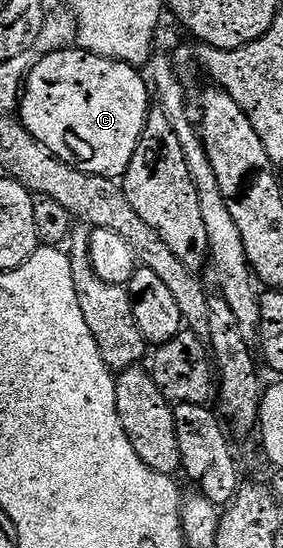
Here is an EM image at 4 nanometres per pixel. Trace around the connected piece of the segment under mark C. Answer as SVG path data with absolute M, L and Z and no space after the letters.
M62 48L55 52L43 56L29 70L29 76L25 79L23 93L19 103L19 121L32 138L39 140L39 144L43 144L54 154L61 162L66 162L71 168L75 168L84 174L94 174L95 176L103 176L104 178L112 178L114 180L124 179L127 168L131 164L131 156L135 156L135 148L139 144L141 134L145 131L145 122L149 119L149 111L151 109L151 86L143 77L142 71L135 66L129 66L125 62L116 62L110 58L103 56L95 56L88 54L86 50L80 48Z

